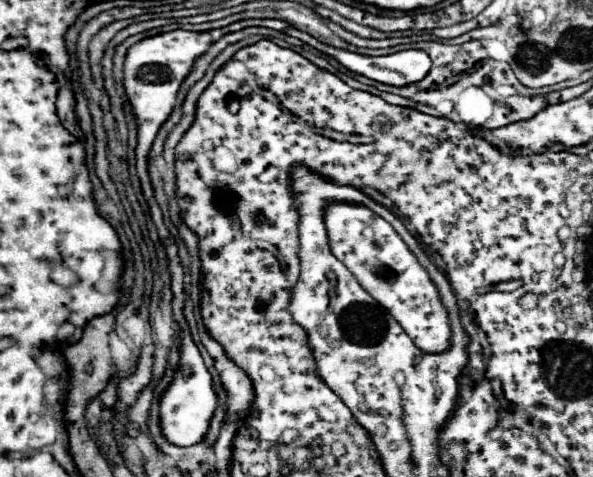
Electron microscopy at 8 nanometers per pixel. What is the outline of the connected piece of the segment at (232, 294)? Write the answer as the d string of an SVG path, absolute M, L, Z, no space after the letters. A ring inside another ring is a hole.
M262 39L254 45L248 45L244 49L240 49L234 57L234 61L242 61L256 77L258 85L248 85L246 81L240 79L230 79L222 73L216 73L212 83L204 89L204 93L200 95L198 103L196 103L196 115L192 125L188 127L188 131L182 135L180 143L176 145L176 197L178 197L178 205L182 209L182 219L184 223L196 233L198 237L198 255L200 255L200 269L202 269L202 279L204 279L204 299L200 301L200 315L204 321L206 331L210 333L212 339L216 339L222 349L226 351L226 355L250 377L252 387L254 387L254 399L252 405L248 409L248 415L244 419L246 425L254 427L258 431L258 435L280 435L284 429L294 427L296 423L310 423L314 421L314 413L320 405L330 407L336 415L338 421L346 423L348 419L348 409L346 405L340 401L340 397L330 391L322 379L316 375L316 367L314 367L314 357L310 355L310 349L306 347L306 335L304 331L290 319L288 313L288 299L290 299L290 289L294 287L296 279L298 279L298 231L296 231L296 223L298 223L298 213L294 209L294 201L290 195L290 187L288 187L288 171L294 163L302 163L306 167L310 167L312 171L318 171L320 175L326 175L330 179L334 179L336 183L342 185L352 185L360 191L364 191L366 195L370 195L376 203L382 203L384 207L388 207L388 199L390 199L390 211L394 211L394 215L398 215L398 219L402 219L406 223L406 229L420 241L424 243L422 249L426 251L426 255L436 263L436 267L446 275L446 279L450 279L454 291L474 291L478 287L484 285L494 285L500 281L512 281L512 279L520 279L524 281L526 289L530 291L538 291L538 295L546 295L546 299L552 299L550 293L554 293L556 283L554 283L554 255L562 251L562 241L558 237L560 227L566 225L566 219L562 219L562 215L558 215L558 207L562 205L562 189L564 189L564 179L568 175L570 169L574 169L574 155L568 151L542 151L542 153L532 153L526 157L514 157L510 153L502 153L496 147L488 145L482 137L478 137L474 131L462 131L456 123L448 121L448 119L440 119L440 117L430 117L424 115L416 109L408 109L408 107L394 107L388 105L386 101L382 101L376 95L370 95L366 91L358 91L348 87L342 79L338 79L336 75L318 69L316 65L312 65L310 61L306 61L304 57L300 57L298 53L294 53L292 49L282 49L278 45L274 45L268 39ZM236 103L240 109L236 113L230 113L230 105ZM216 145L224 145L226 149L230 149L234 153L234 157L238 159L238 171L236 173L218 173L212 167L208 167L208 155L210 149L214 149ZM438 235L442 235L442 246L438 247L438 253L430 247L430 243L434 243L434 239L438 239Z

